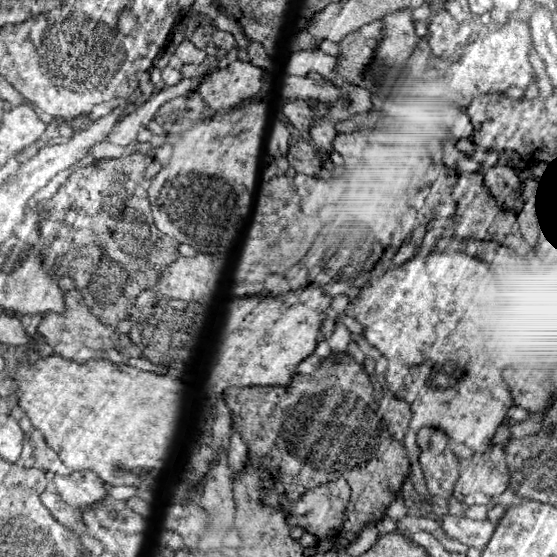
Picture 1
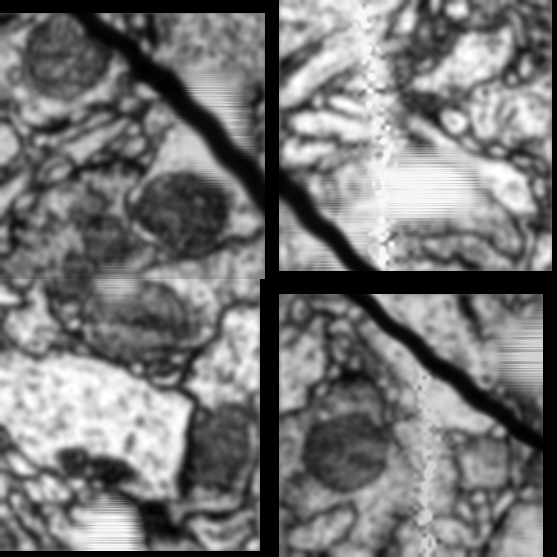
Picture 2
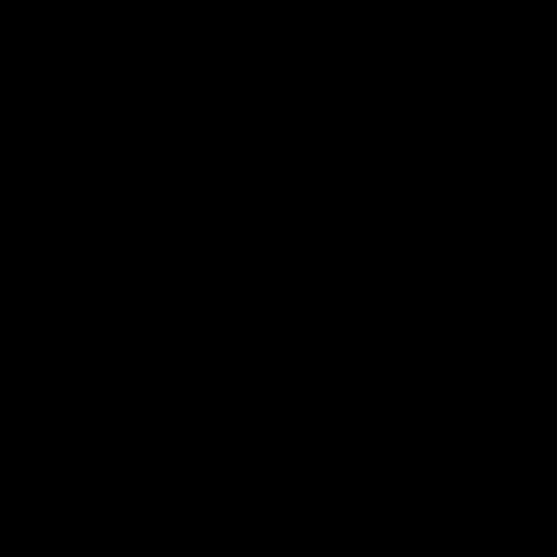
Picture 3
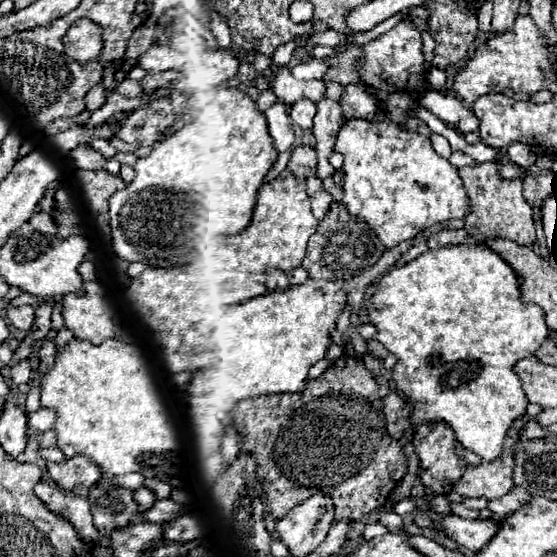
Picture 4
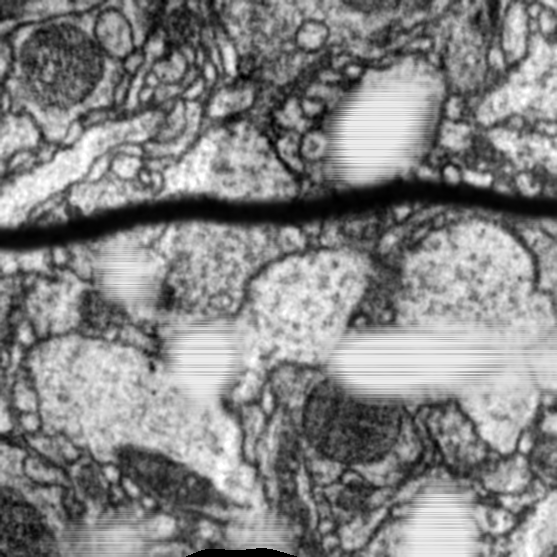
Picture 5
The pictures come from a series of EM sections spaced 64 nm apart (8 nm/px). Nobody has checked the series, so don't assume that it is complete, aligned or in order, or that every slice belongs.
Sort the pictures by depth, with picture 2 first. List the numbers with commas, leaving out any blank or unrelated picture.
2, 1, 4, 5

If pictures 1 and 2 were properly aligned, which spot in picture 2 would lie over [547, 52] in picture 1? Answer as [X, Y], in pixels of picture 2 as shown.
[541, 41]

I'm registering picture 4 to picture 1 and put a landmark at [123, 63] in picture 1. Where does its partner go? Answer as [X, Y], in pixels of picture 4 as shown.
[72, 86]

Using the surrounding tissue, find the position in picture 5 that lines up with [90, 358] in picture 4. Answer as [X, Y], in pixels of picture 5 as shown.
[54, 350]

